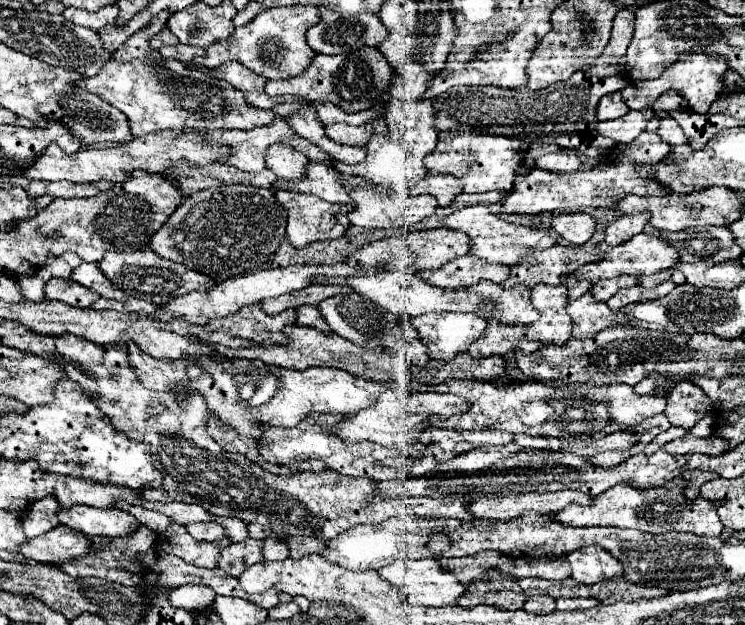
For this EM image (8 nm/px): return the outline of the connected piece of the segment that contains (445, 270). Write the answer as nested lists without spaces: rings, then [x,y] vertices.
[[[466,254],[438,268],[438,286],[452,290],[452,288],[462,288],[462,284],[472,286],[482,280],[492,280],[496,284],[502,284],[504,280],[508,280],[508,276],[510,276],[510,266],[484,262],[482,258]]]

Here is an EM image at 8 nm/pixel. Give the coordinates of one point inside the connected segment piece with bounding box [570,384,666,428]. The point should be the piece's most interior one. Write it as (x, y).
(627, 408)

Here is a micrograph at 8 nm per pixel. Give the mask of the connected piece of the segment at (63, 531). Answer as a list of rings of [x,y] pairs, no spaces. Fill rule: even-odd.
[[[58,526],[28,540],[24,546],[20,546],[20,552],[34,562],[58,566],[62,562],[86,556],[90,552],[90,540],[68,526]]]

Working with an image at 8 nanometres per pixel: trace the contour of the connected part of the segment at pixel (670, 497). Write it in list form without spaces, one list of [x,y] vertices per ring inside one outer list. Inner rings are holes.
[[[674,478],[666,486],[650,490],[636,490],[632,486],[618,484],[612,490],[606,490],[604,494],[596,496],[592,506],[572,504],[562,512],[558,512],[554,518],[566,526],[616,526],[616,528],[636,528],[654,534],[682,530],[700,536],[720,536],[724,528],[716,512],[720,502],[708,502],[700,496],[688,502],[688,498],[684,498],[686,484],[688,482],[684,482],[684,478]]]

